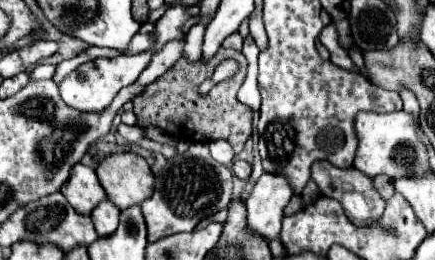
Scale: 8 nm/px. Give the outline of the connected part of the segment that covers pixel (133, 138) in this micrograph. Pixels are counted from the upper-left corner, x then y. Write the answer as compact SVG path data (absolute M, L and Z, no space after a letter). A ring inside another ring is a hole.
M124 123L118 127L118 133L120 133L128 143L140 143L140 139L146 137L140 127L136 127L136 125L134 125L134 127L128 127L128 125L124 125Z

